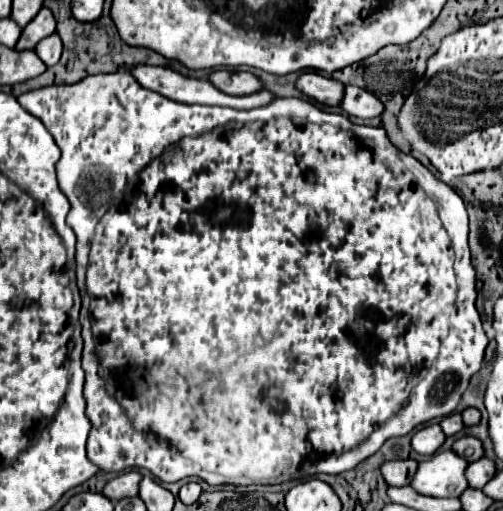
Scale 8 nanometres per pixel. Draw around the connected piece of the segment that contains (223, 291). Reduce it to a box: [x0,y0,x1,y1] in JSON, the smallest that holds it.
[17,71,487,485]

